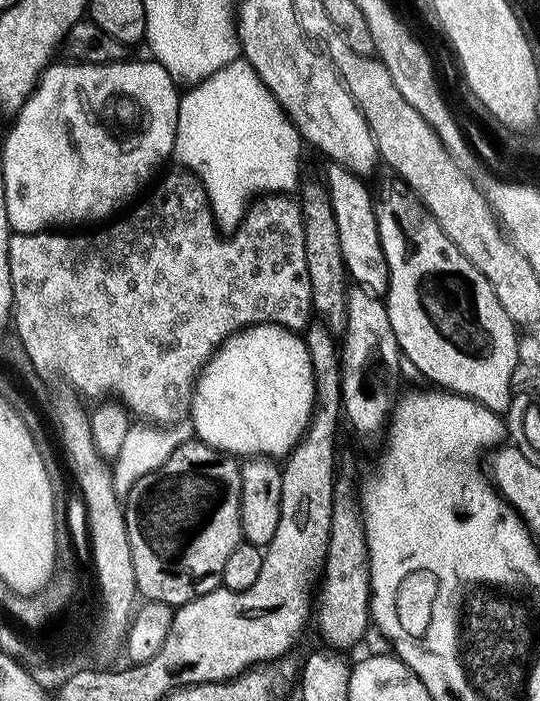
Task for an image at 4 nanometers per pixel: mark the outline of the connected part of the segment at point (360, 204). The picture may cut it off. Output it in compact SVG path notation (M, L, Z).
M329 163L328 169L322 172L322 179L328 188L330 205L334 210L338 224L339 241L345 270L355 287L366 290L370 296L387 297L390 286L390 266L386 262L386 254L382 250L382 242L378 238L378 222L373 193L361 177L346 170L341 164Z

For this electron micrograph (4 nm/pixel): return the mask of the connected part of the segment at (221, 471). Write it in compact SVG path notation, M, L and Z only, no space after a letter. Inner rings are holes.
M197 439L178 446L160 469L146 474L133 486L123 507L124 521L130 542L130 558L134 558L136 591L145 601L156 600L169 606L179 606L221 587L222 566L226 566L226 558L230 558L231 552L242 542L241 494L242 478L237 457Z

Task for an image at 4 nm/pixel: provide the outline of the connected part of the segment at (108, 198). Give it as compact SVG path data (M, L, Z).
M125 58L119 62L113 62L110 64L81 64L79 62L63 62L64 64L59 64L59 62L53 62L48 65L44 70L43 76L40 77L40 82L37 84L36 89L30 94L30 98L22 106L22 110L17 113L14 117L14 123L12 129L8 132L8 141L4 144L4 196L2 196L2 202L6 206L6 214L8 215L8 221L12 227L13 233L16 234L27 234L29 232L42 232L45 230L60 230L65 226L63 224L80 224L83 220L104 220L107 221L108 215L111 212L116 212L120 207L123 206L127 200L135 201L140 191L148 184L148 179L151 178L152 172L156 172L164 164L164 159L171 157L174 152L174 147L176 145L176 131L178 130L178 106L180 105L181 93L176 92L178 89L177 81L172 79L172 75L162 67L161 64L156 63L155 59L147 58L148 60L131 60L131 58Z

